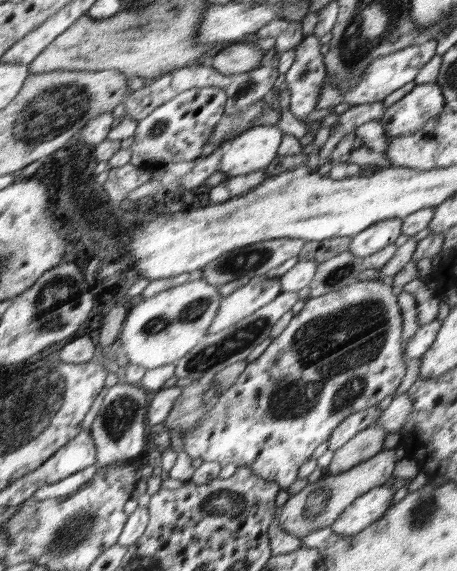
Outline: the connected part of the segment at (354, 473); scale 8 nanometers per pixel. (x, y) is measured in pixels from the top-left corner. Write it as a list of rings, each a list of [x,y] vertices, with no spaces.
[[[396,448],[385,449],[346,470],[345,472],[331,475],[325,474],[318,481],[308,483],[299,493],[290,496],[279,512],[279,527],[292,535],[303,537],[314,533],[323,527],[330,527],[334,522],[349,509],[362,494],[370,492],[371,489],[384,485],[394,474],[395,465],[398,460],[395,457]]]

